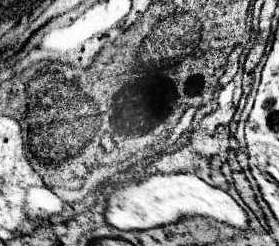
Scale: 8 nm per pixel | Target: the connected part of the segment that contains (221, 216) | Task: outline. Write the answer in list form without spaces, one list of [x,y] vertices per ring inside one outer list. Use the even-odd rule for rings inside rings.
[[[177,172],[177,174],[149,174],[139,184],[129,184],[125,188],[115,190],[107,196],[107,208],[103,212],[107,224],[119,228],[119,230],[147,230],[155,226],[167,226],[171,222],[179,222],[183,216],[203,216],[213,218],[225,224],[231,224],[235,228],[249,228],[249,218],[245,210],[221,188],[215,188],[207,182],[203,182],[199,176],[189,172]]]

